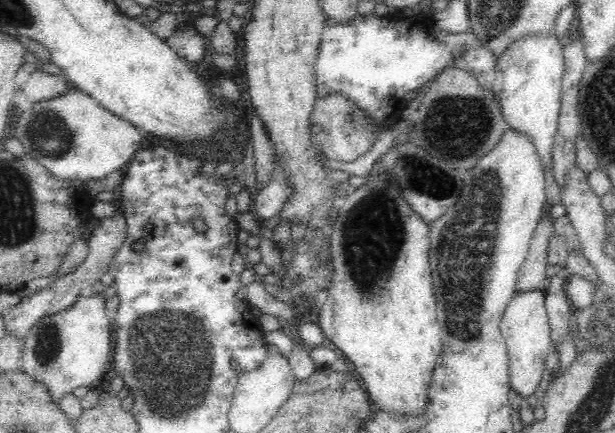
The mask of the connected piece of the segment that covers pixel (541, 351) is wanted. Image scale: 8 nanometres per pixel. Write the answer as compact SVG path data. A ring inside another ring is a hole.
M540 290L521 292L509 302L500 323L500 332L506 341L509 358L509 385L511 390L528 399L539 389L543 377L545 358L551 347L550 325L545 296Z

